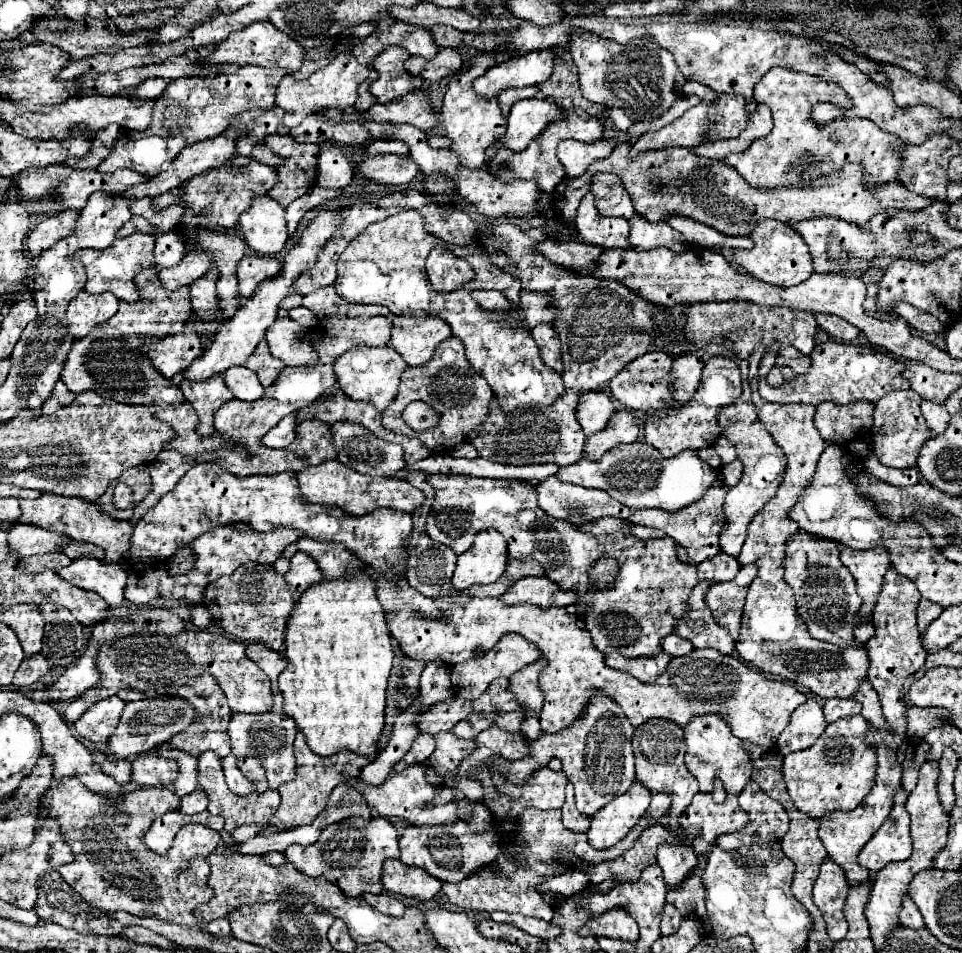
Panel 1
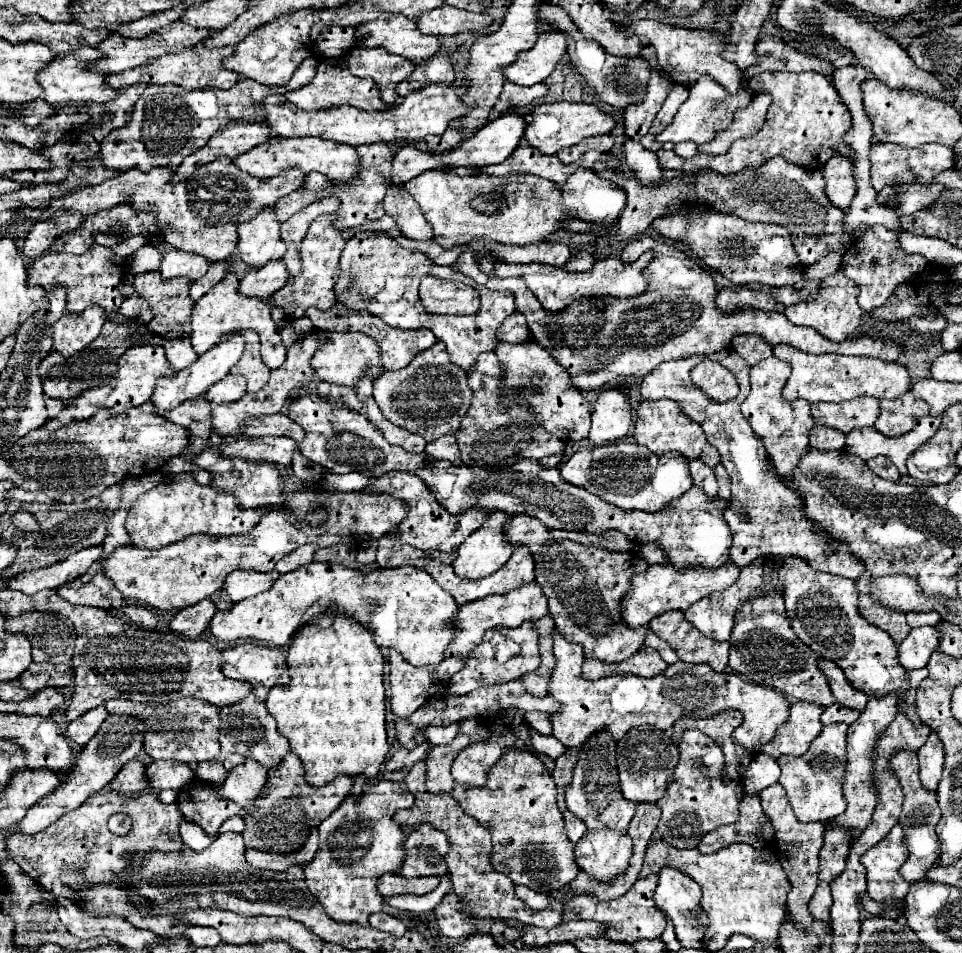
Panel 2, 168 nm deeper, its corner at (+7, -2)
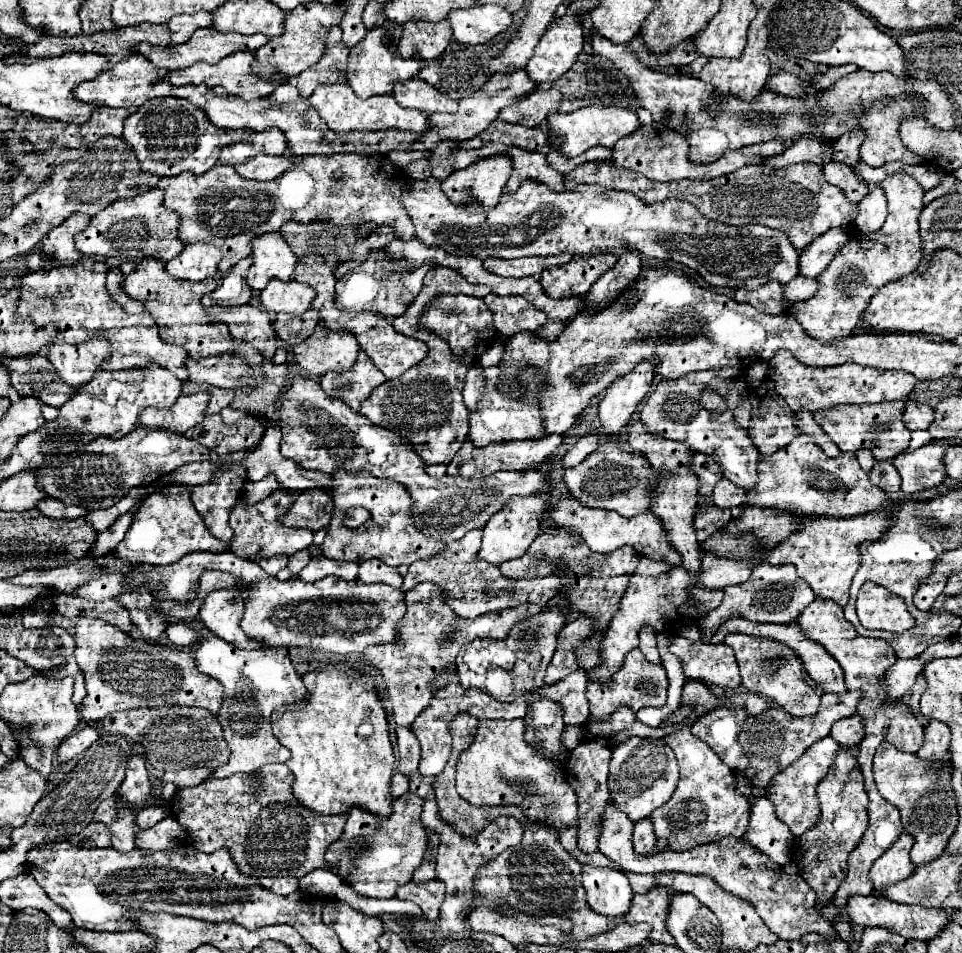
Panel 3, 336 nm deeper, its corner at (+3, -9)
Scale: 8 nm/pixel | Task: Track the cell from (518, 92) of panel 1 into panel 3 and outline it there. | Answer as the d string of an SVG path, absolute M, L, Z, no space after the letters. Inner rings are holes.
M538 87L532 95L504 107L500 111L500 119L504 123L524 125L524 127L538 127L546 121L550 113L556 113L562 101L562 93L554 87Z

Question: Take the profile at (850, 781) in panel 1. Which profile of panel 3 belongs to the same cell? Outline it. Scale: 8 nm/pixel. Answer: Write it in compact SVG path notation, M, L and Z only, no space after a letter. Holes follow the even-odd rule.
M832 737L820 739L818 743L808 747L798 761L794 761L790 767L786 767L778 775L774 775L768 789L766 789L768 791L766 797L772 801L772 805L776 809L776 817L788 825L788 829L792 831L794 837L800 837L804 831L814 827L818 817L820 817L820 807L818 807L818 799L816 799L816 785L828 773L828 767L832 765L832 761L836 757L838 747L840 745Z

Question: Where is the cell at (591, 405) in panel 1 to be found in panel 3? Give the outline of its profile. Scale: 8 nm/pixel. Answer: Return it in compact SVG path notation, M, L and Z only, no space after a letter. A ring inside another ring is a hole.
M490 367L488 369L488 379L484 393L480 401L476 403L474 411L468 411L470 419L470 431L468 431L468 441L474 443L476 447L486 447L490 443L500 443L500 441L512 441L512 439L532 439L532 437L542 437L542 423L540 423L540 405L536 403L536 395L540 395L540 375L534 367L528 367L520 371L520 383L526 387L526 399L508 399L508 395L498 393L496 383L498 383L500 367Z

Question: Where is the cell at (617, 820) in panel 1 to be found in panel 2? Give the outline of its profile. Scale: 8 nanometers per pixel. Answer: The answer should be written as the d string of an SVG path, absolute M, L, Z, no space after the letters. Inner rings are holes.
M616 828L590 830L576 842L574 858L576 864L598 880L612 880L626 872L628 860L632 856L632 838L628 832Z

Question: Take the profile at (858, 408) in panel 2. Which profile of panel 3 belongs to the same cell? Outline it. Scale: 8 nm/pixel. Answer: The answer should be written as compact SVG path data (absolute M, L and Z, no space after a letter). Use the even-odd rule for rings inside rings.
M910 397L878 405L834 405L828 409L814 411L814 419L824 429L824 433L838 445L842 453L856 453L860 449L870 449L876 461L888 461L894 459L898 453L906 451L910 443L910 431L904 429L902 421L908 399Z

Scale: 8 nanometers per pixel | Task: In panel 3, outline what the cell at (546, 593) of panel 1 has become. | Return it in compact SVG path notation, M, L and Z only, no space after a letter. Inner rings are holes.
M420 583L412 589L408 589L404 593L404 603L406 603L406 615L398 621L396 625L396 641L388 643L388 645L378 645L378 647L368 647L362 655L360 661L366 665L372 665L384 679L384 689L386 695L392 703L392 713L394 713L394 721L396 725L406 725L410 727L414 723L414 719L420 715L420 711L424 707L428 707L430 699L432 699L432 685L428 685L430 679L440 679L440 683L444 683L444 667L454 665L454 659L460 651L460 647L468 645L474 639L506 639L508 631L512 629L514 623L528 619L532 615L536 615L538 611L542 611L542 607L536 605L520 605L514 607L512 611L490 611L488 615L480 615L480 619L468 621L458 617L452 609L446 604L445 597L442 596L442 588L435 586L434 583Z

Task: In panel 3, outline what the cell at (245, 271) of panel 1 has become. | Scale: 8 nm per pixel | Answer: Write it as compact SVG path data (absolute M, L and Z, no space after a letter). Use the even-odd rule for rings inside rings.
M272 279L272 283L268 283L268 287L260 293L260 303L266 311L302 315L304 311L310 309L314 297L316 291L304 283L298 281L280 283L278 279Z

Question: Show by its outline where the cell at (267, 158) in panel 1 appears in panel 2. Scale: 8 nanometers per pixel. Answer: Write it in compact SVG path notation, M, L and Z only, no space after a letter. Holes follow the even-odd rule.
M274 138L274 140L268 140L240 156L236 156L232 160L240 170L252 174L252 176L258 176L258 178L272 178L284 170L290 170L290 168L298 168L302 170L304 174L316 170L316 172L322 172L326 174L330 180L336 180L336 182L350 182L352 178L358 176L360 172L360 158L358 158L358 152L354 146L348 146L348 144L340 144L340 142L332 142L332 140L324 140L324 138Z

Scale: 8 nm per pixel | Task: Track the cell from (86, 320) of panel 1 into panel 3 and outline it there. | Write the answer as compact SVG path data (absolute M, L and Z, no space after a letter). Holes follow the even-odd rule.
M94 337L80 345L68 345L64 341L56 341L46 349L46 359L54 365L60 381L78 389L94 379L94 373L102 365L104 359L110 357L112 349L104 337Z

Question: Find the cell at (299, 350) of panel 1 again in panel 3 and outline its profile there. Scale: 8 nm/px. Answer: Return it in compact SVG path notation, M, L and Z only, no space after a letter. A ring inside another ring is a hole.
M240 305L240 307L208 307L208 315L228 325L232 339L236 343L250 343L258 353L266 359L274 357L276 351L276 337L272 331L272 323L266 312L255 309L254 305Z

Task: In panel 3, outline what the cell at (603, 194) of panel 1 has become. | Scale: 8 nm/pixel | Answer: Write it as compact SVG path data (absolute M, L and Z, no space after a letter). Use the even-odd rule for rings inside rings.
M426 179L426 181L409 180L402 189L402 203L411 219L414 219L416 225L416 237L428 245L428 247L442 247L446 253L450 255L476 255L478 259L488 259L488 257L498 257L498 259L516 259L516 257L532 257L532 255L558 255L558 253L572 253L572 255L588 255L588 253L596 253L596 251L604 251L604 249L636 249L648 257L656 257L656 259L664 259L664 261L674 261L680 265L686 265L688 269L694 269L698 275L704 277L704 281L710 287L720 287L720 289L758 289L760 285L768 283L768 281L778 281L778 283L788 283L790 279L794 279L798 275L798 251L792 247L792 243L788 241L788 235L784 231L776 231L764 225L724 225L720 221L712 221L706 219L704 215L700 215L700 211L688 203L688 201L680 201L680 199L666 199L662 203L654 203L654 205L646 205L642 203L636 195L632 193L624 193L624 191L608 191L602 185L584 185L578 187L576 191L564 191L564 193L554 193L548 187L544 187L542 183L536 181L526 181L522 183L522 187L518 189L518 193L504 193L500 197L500 203L492 209L492 211L480 211L480 207L456 207L450 203L450 199L444 195L444 191L440 189L440 181L436 179Z

